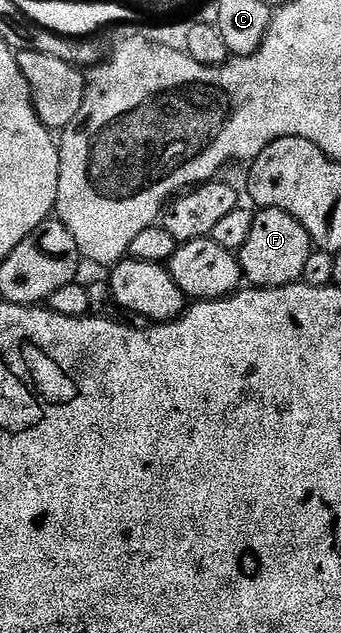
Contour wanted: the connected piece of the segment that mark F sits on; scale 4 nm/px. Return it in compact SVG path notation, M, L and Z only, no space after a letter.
M264 207L255 214L252 233L248 233L248 241L244 241L244 245L236 254L238 264L242 266L242 278L250 287L283 287L301 280L311 250L310 234L304 229L304 225L300 225L300 221L296 221L296 217L275 207Z

